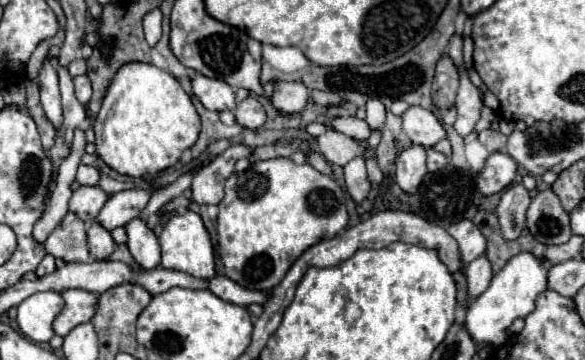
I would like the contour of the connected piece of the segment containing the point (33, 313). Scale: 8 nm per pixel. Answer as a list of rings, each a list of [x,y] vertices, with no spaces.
[[[36,293],[18,305],[16,321],[28,339],[48,343],[54,337],[52,323],[62,309],[64,299],[58,293]]]

